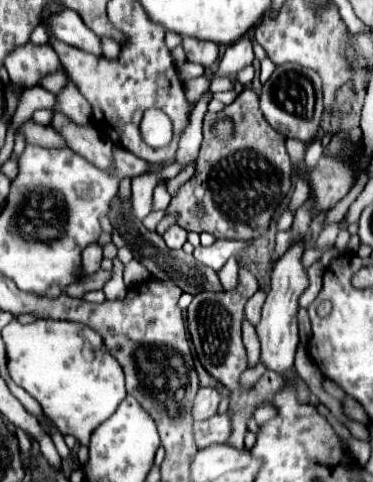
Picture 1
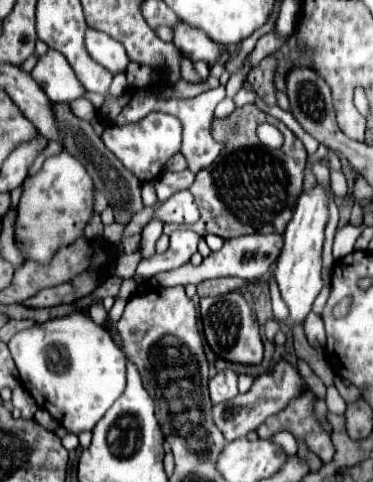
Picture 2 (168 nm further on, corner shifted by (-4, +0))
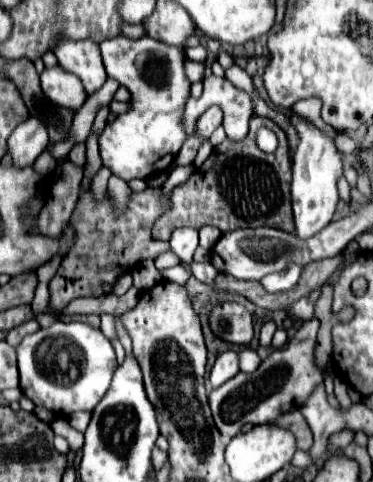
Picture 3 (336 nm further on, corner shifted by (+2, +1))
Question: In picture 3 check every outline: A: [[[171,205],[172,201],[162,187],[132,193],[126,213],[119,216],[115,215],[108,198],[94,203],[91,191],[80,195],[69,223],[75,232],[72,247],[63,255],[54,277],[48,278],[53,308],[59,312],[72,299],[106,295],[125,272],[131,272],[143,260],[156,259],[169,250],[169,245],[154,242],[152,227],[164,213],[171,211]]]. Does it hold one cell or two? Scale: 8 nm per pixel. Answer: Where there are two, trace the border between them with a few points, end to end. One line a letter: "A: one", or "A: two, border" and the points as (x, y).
A: one

